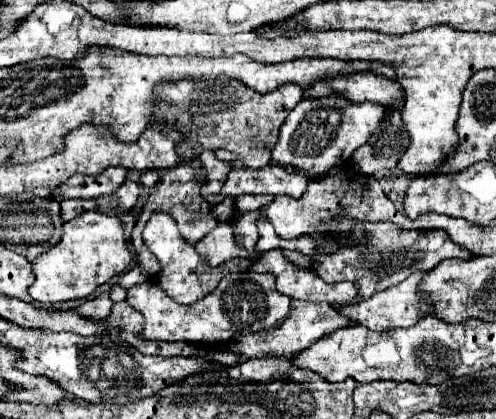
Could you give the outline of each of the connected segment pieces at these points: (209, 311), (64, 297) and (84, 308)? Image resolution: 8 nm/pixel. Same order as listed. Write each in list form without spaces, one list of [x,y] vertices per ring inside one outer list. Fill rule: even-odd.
[[[232,273],[224,277],[218,287],[204,299],[192,305],[180,305],[170,299],[156,283],[142,283],[128,291],[126,301],[144,317],[142,339],[148,341],[186,341],[223,347],[232,337],[246,333],[260,333],[278,325],[288,309],[290,297],[276,291],[276,277],[272,273]]]
[[[94,211],[78,215],[74,221],[64,223],[62,239],[56,247],[32,261],[36,281],[30,285],[30,297],[44,305],[84,299],[96,291],[102,283],[110,281],[116,273],[124,273],[132,261],[132,255],[124,239],[122,217],[110,217]]]
[[[108,289],[108,291],[100,293],[96,299],[84,301],[80,307],[76,307],[72,311],[84,319],[90,319],[90,321],[106,321],[110,317],[112,305],[114,305],[114,301],[110,299],[110,289]]]

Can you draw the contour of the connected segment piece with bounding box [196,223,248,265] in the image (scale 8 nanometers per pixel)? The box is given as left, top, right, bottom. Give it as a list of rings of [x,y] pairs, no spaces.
[[[220,223],[218,229],[210,231],[202,241],[196,243],[198,253],[204,253],[208,257],[210,265],[220,265],[234,257],[248,257],[246,251],[242,251],[238,245],[234,245],[234,235],[230,223]]]

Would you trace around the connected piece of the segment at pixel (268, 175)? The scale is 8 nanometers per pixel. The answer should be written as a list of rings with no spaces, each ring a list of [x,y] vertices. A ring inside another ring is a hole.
[[[266,165],[262,169],[230,171],[220,195],[210,197],[210,201],[218,203],[226,195],[228,197],[238,197],[238,195],[246,195],[246,193],[250,193],[250,195],[290,193],[292,195],[292,191],[294,191],[294,197],[300,197],[304,193],[304,189],[306,189],[306,185],[300,181],[298,173],[290,175],[280,165]]]

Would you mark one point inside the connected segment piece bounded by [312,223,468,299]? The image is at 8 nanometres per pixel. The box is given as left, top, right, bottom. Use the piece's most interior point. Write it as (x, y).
(391, 257)

